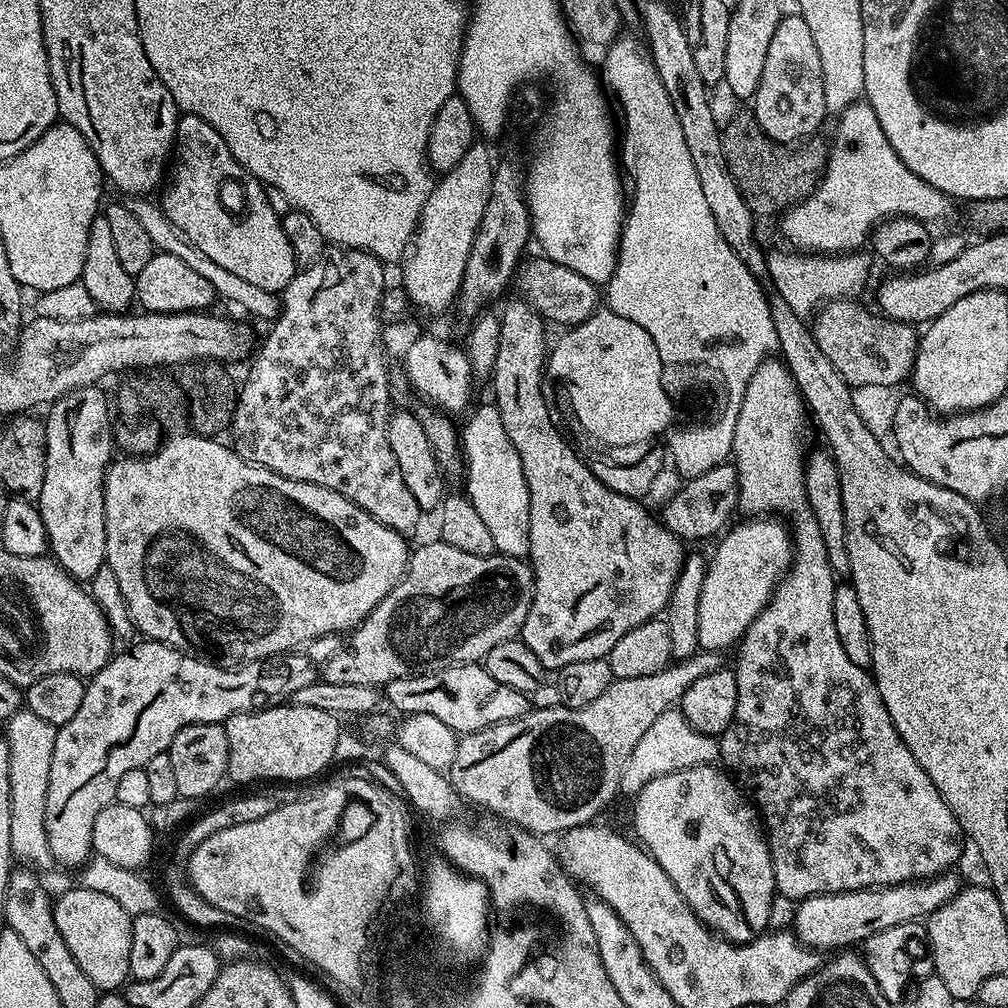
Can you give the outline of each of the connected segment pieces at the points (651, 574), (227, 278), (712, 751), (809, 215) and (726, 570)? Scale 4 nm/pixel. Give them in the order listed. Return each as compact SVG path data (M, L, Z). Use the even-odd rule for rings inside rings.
M515 299L499 313L501 340L490 384L491 399L498 414L502 414L507 437L521 458L529 487L529 550L526 556L532 565L532 601L519 639L534 650L545 670L559 670L562 666L570 666L570 662L605 659L622 634L634 630L634 626L642 626L642 622L657 619L668 607L686 549L678 537L643 508L639 499L624 497L608 489L562 435L549 397L544 397L546 357L550 349L549 341L544 341L546 321L525 299Z
M132 198L127 201L127 205L130 214L134 214L134 218L138 218L138 222L146 230L146 234L150 234L153 249L166 254L174 254L174 258L179 258L186 263L186 266L192 267L202 278L205 278L206 282L210 282L214 286L217 297L240 306L250 315L265 320L265 322L271 322L278 317L282 304L275 293L263 290L260 286L251 285L246 279L238 278L230 270L225 270L218 263L211 262L202 250L190 243L189 240L185 240L184 235L178 230L178 226L174 226L174 222L170 222L170 218L166 218L163 207L157 201L155 204L152 198Z
M679 707L667 708L665 712L658 714L658 719L651 724L650 730L642 734L638 746L630 750L630 758L626 758L626 766L622 766L620 792L635 794L642 786L646 786L646 782L662 774L686 770L699 764L715 765L719 754L720 745L717 737L707 736L694 730L694 726L690 726L690 722L686 722L686 718L680 713Z
M857 102L848 107L844 112L839 113L836 124L836 137L830 140L830 151L828 153L828 164L824 168L824 174L820 177L820 183L817 184L815 190L801 202L789 208L787 212L779 217L780 232L789 240L793 249L799 250L805 254L843 254L845 252L855 252L863 249L869 243L872 231L886 220L893 218L903 218L909 216L915 220L923 220L925 222L933 222L932 220L944 220L952 212L953 197L948 196L942 190L938 190L934 186L930 186L922 178L918 178L918 174L914 174L910 170L910 166L906 166L906 162L902 162L902 158L898 158L898 154L894 150L894 146L890 146L890 142L886 138L886 134L882 134L882 126L878 122L878 114L874 114L874 110L866 102Z
M744 518L741 524L735 524L733 523L719 537L720 545L708 560L706 582L702 582L702 594L698 598L698 642L705 652L723 653L724 648L730 647L731 644L732 647L739 645L750 622L758 618L758 614L776 593L776 585L784 579L784 575L792 566L792 534L789 525L783 519Z

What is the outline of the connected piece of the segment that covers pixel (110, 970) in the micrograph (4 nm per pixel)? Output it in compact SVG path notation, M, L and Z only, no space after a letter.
M77 886L55 897L52 913L58 934L96 988L120 990L129 983L132 917L118 902L95 890Z

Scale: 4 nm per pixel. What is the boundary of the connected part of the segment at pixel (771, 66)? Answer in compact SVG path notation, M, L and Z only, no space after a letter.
M798 14L781 15L778 30L774 30L770 51L766 53L766 66L762 66L762 82L758 82L754 97L754 111L760 129L777 144L789 146L815 137L824 124L824 116L829 115L826 93L822 91L818 45L810 35L810 26L806 26Z

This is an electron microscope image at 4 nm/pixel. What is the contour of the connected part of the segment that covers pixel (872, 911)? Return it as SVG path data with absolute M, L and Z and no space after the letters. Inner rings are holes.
M949 870L927 880L914 880L907 884L890 884L879 888L863 888L853 892L827 892L807 896L795 905L791 927L800 943L817 954L833 950L848 950L863 945L874 934L927 918L946 902L960 893L962 881ZM831 948L836 948L832 949Z

